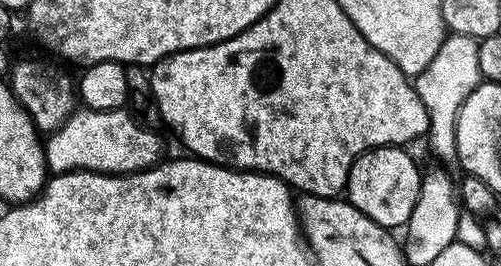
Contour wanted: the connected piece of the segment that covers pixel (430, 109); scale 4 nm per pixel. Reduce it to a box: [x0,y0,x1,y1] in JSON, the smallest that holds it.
[415,33,481,160]

